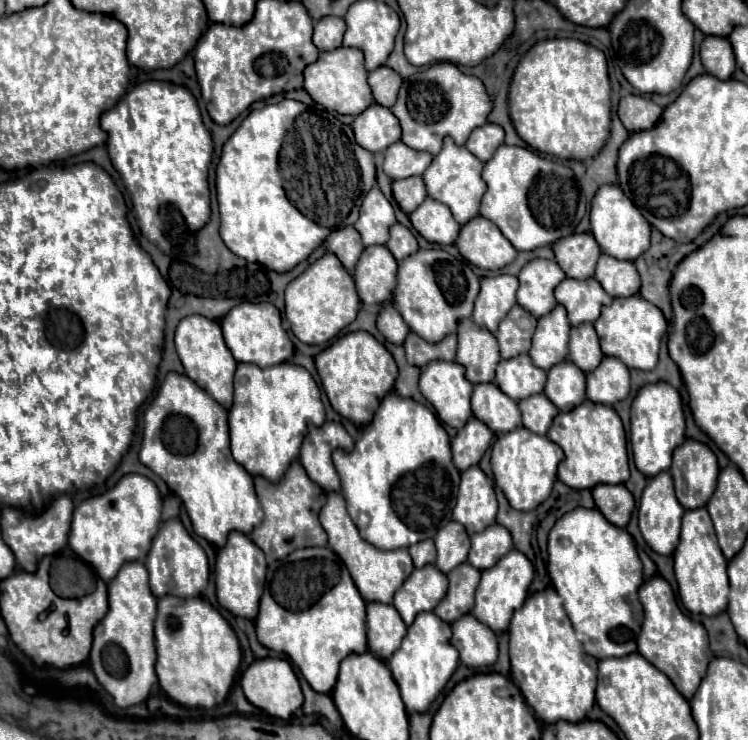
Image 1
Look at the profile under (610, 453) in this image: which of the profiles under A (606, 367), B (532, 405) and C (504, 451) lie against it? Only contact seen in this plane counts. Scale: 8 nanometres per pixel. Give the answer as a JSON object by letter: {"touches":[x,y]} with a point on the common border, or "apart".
{"A":{"touches":[597,403]},"B":{"touches":[552,422]},"C":{"touches":[562,451]}}

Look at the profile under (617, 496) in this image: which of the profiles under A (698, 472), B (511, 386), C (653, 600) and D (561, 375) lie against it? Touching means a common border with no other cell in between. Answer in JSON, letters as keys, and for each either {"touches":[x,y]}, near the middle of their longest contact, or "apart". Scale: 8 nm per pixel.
{"A":"apart","B":"apart","C":"apart","D":"apart"}

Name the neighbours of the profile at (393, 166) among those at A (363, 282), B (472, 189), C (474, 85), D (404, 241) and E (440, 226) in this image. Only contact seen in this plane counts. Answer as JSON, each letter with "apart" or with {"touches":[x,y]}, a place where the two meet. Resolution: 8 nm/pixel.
{"A":"apart","B":{"touches":[427,167]},"C":{"touches":[417,149]},"D":"apart","E":"apart"}

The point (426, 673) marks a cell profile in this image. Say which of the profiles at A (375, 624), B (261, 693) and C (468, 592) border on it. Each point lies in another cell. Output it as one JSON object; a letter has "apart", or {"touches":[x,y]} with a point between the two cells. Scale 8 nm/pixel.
{"A":{"touches":[399,645]},"B":"apart","C":{"touches":[440,618]}}

